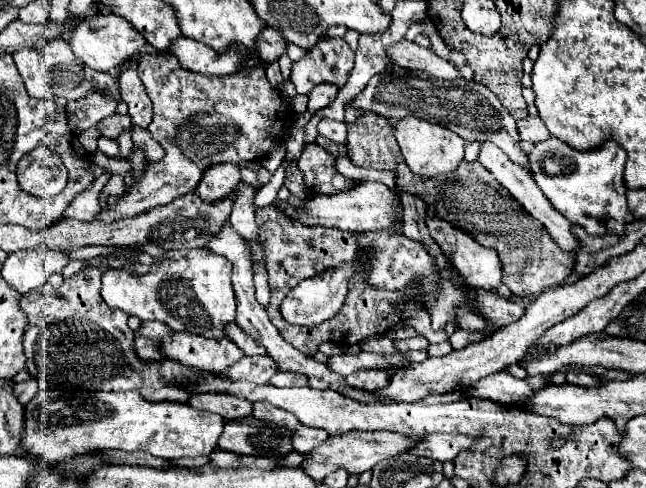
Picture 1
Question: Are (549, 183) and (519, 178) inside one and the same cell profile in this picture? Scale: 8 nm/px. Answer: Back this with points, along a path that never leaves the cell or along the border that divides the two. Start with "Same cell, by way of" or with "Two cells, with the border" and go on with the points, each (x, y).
Two cells, with the border (529, 171), (536, 184), (540, 187), (540, 190), (544, 193), (544, 196), (548, 198), (549, 203), (552, 203), (552, 206), (571, 223)

